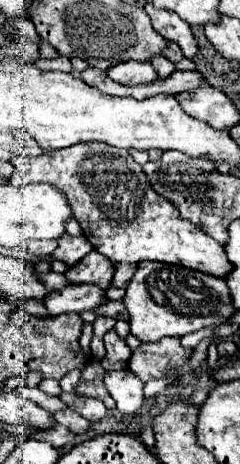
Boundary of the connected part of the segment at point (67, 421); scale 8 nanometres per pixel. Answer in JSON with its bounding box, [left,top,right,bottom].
[55,409,91,435]

